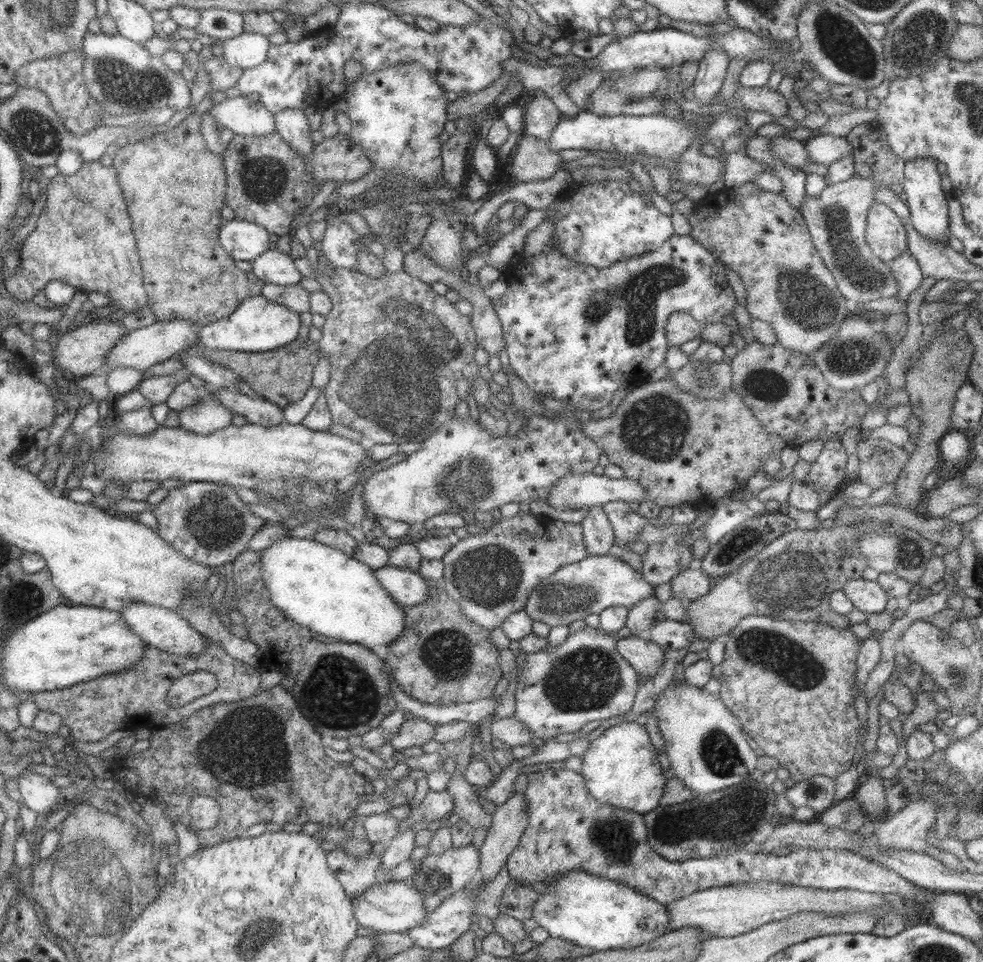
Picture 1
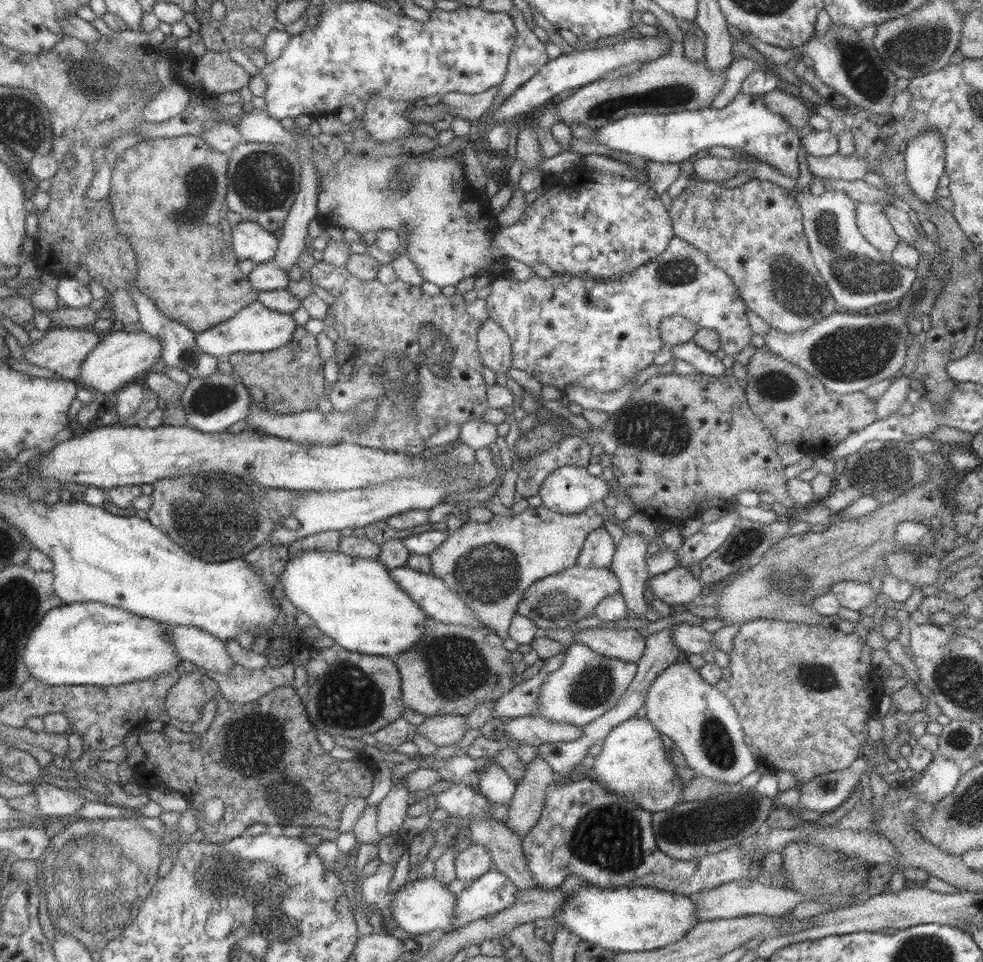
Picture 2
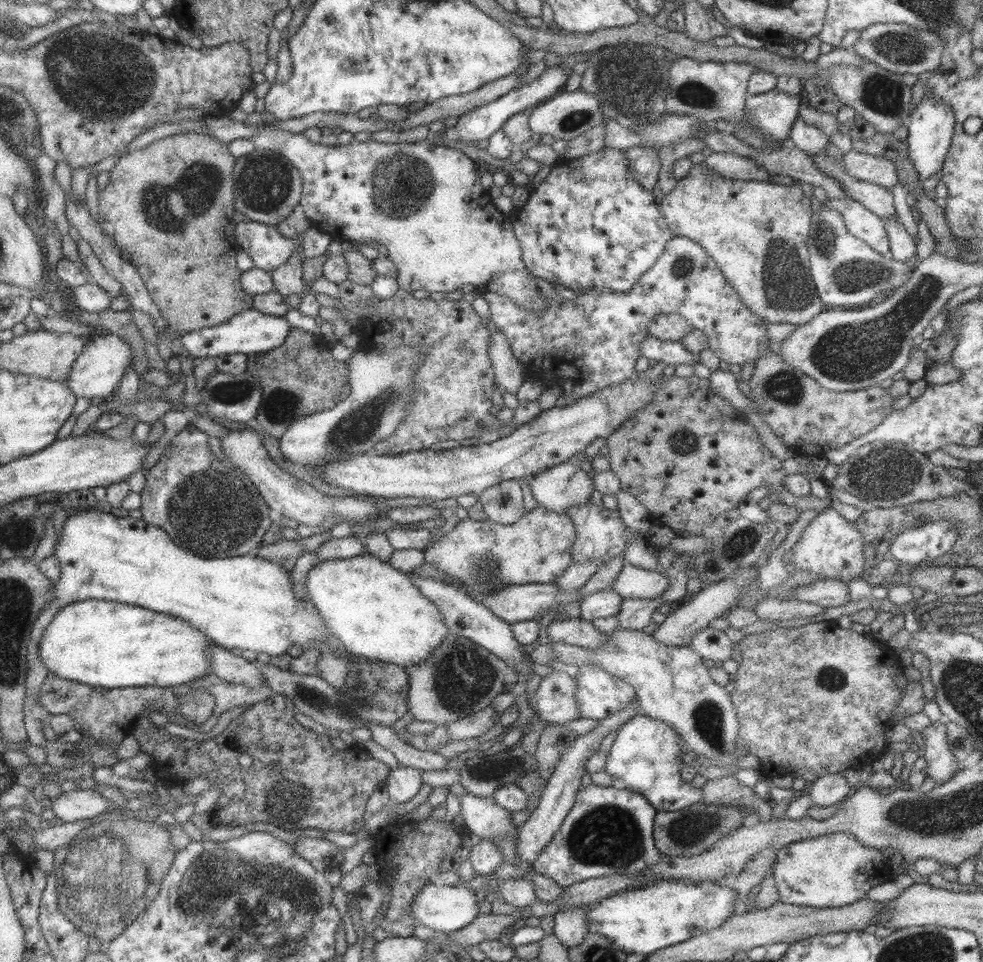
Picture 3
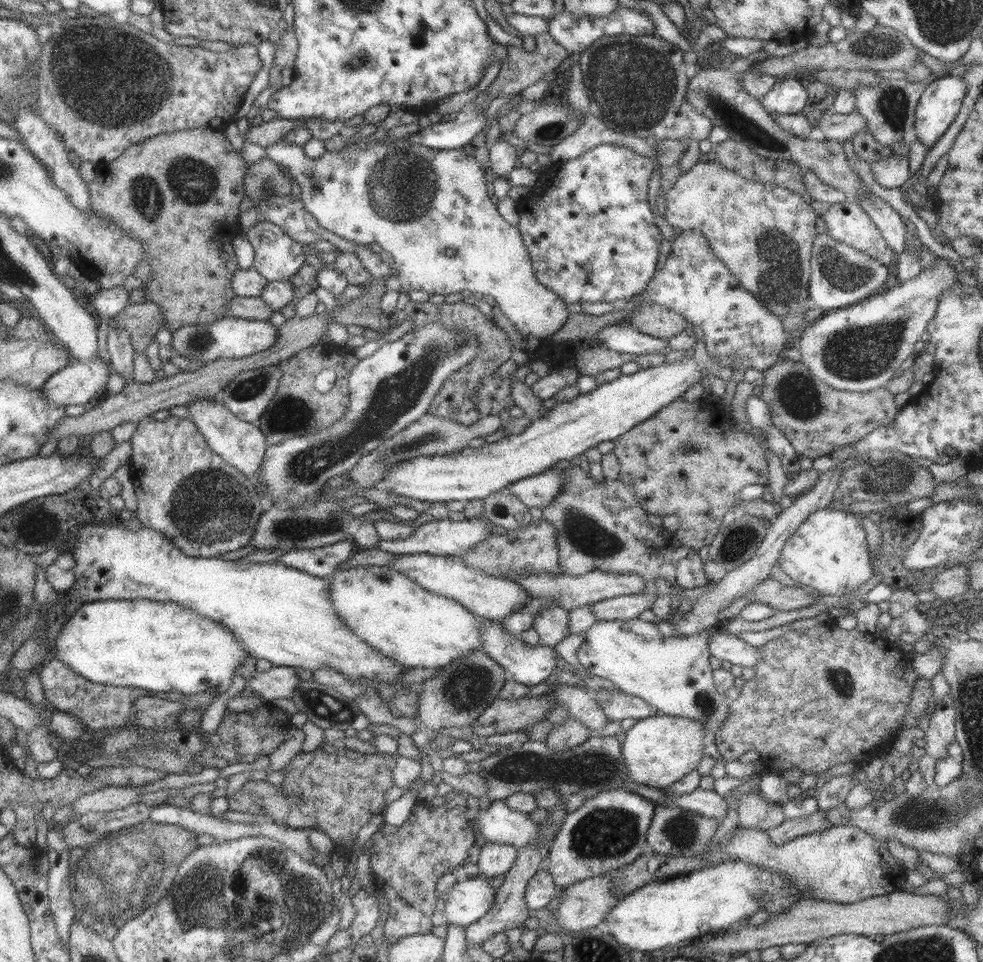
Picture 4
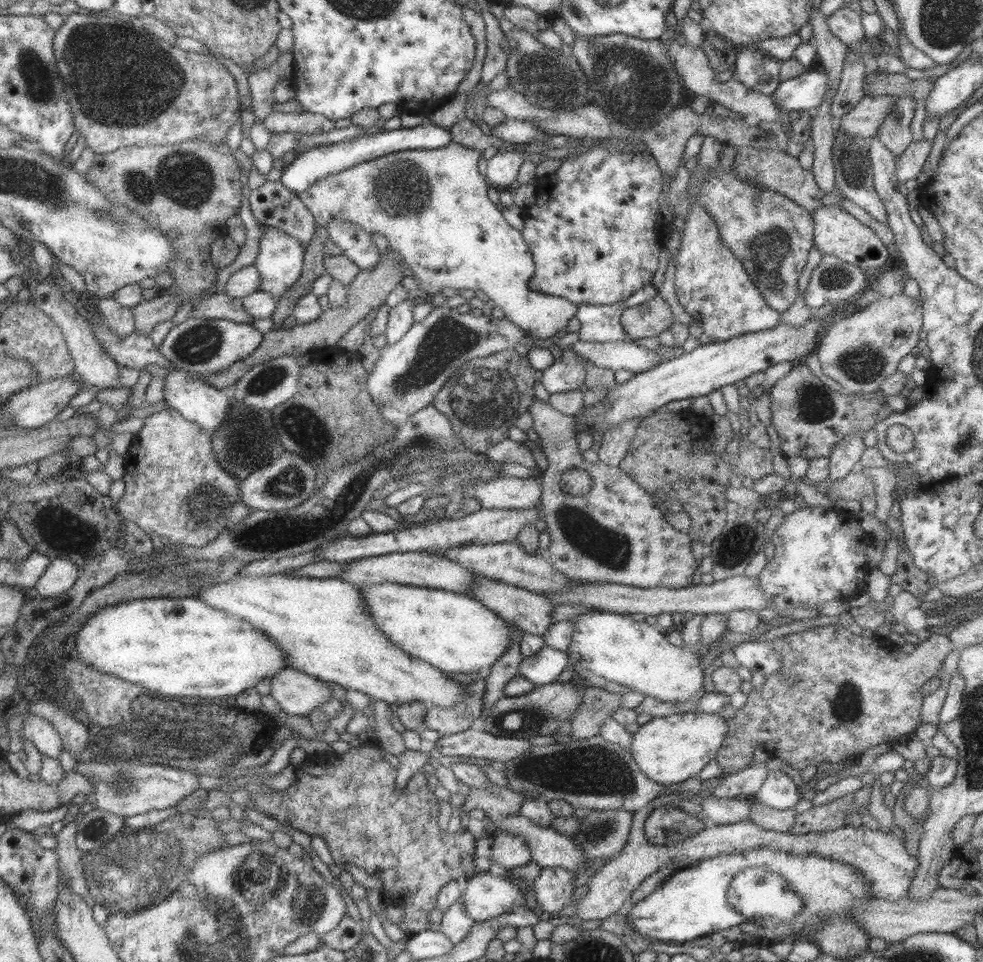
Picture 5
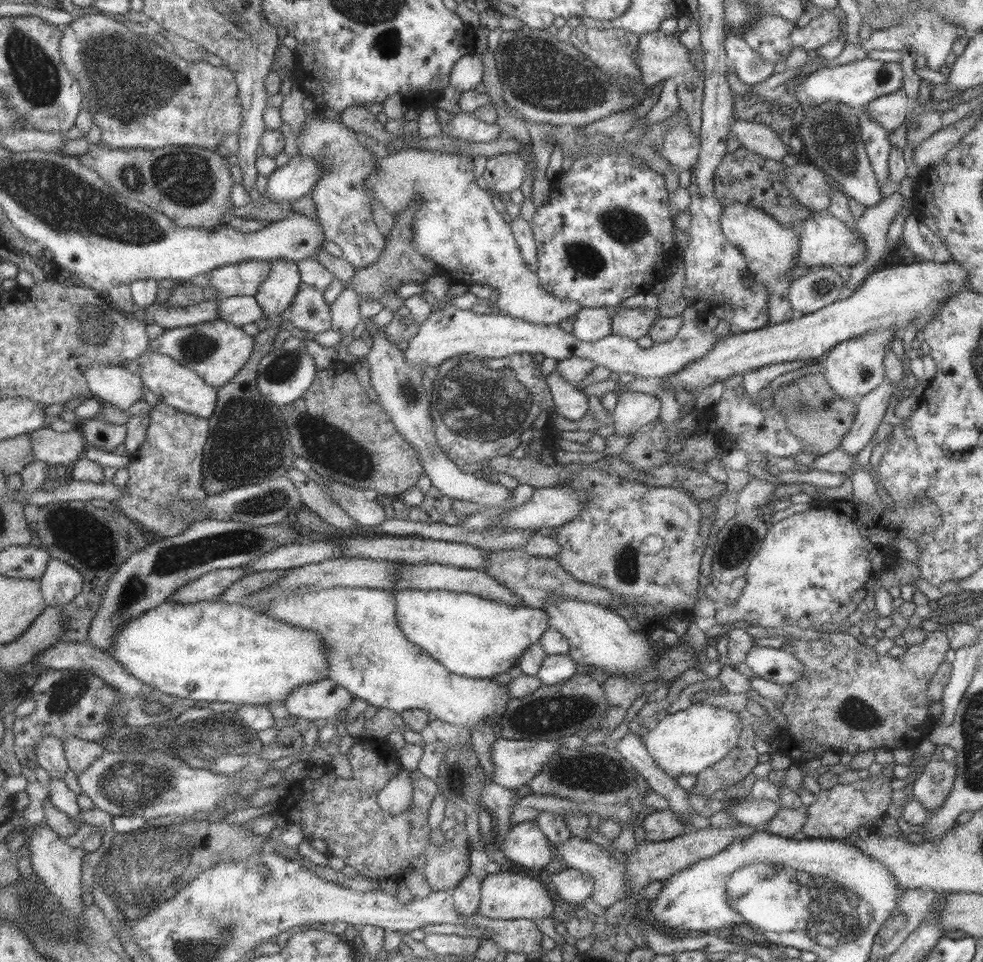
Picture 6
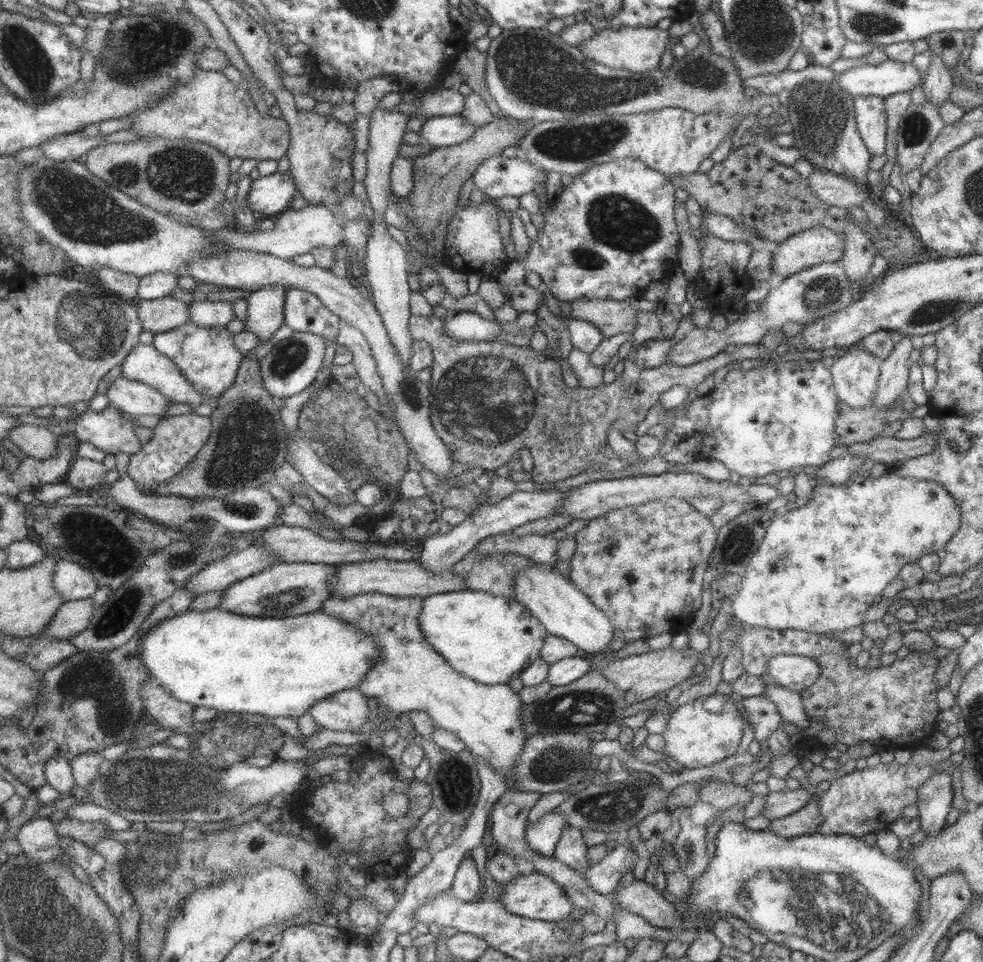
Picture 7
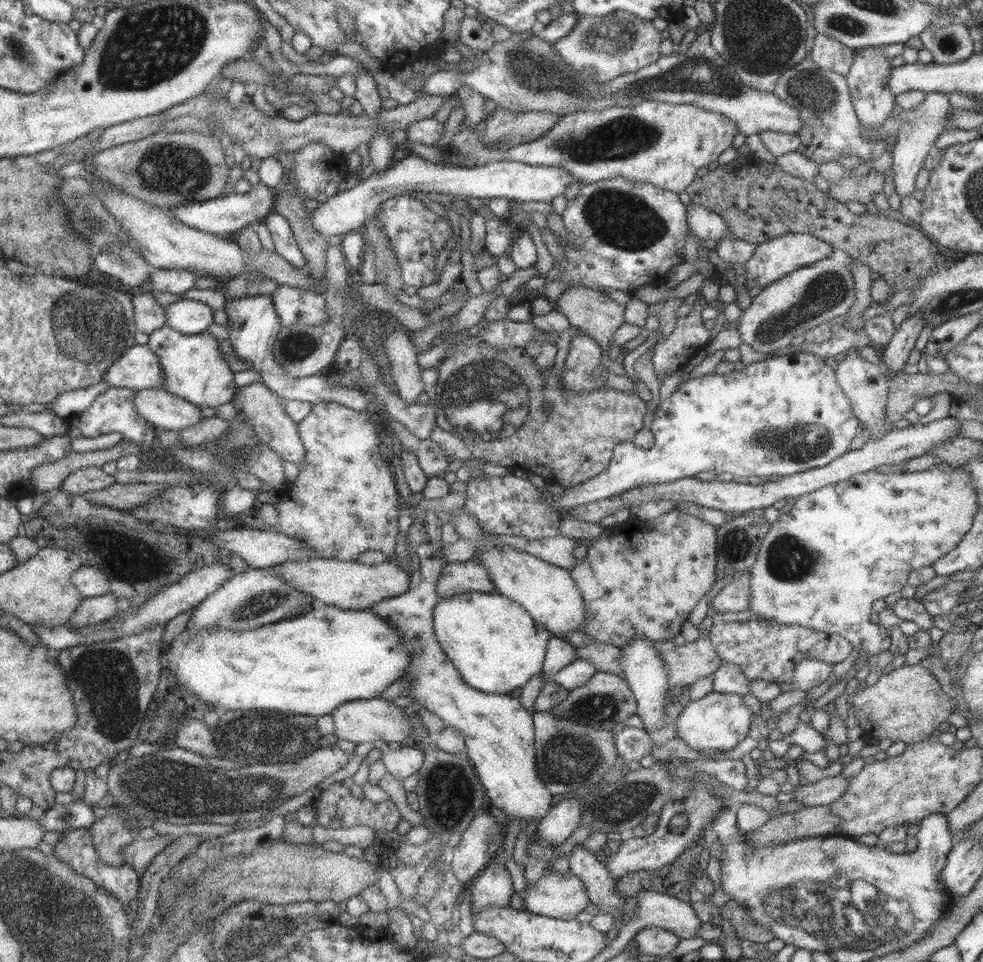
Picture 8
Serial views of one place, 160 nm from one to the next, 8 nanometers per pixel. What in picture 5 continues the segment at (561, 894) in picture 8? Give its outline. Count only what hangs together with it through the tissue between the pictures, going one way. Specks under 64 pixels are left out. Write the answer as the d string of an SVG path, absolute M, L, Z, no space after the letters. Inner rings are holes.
M481 871L467 876L466 887L461 892L463 910L473 921L489 921L515 907L525 904L526 889L507 876L492 876Z

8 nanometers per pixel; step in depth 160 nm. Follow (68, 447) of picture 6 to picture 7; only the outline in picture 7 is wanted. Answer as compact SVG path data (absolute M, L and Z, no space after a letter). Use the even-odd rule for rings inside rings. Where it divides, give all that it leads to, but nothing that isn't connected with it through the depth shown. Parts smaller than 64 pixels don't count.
M21 424L6 437L27 456L43 458L56 451L56 436L44 427Z

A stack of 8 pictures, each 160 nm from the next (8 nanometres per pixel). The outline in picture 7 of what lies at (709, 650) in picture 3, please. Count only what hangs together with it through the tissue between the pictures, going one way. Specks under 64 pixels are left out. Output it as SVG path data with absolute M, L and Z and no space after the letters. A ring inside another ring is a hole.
M795 654L773 657L769 659L765 668L766 674L771 676L779 687L797 693L811 687L821 673L815 659Z

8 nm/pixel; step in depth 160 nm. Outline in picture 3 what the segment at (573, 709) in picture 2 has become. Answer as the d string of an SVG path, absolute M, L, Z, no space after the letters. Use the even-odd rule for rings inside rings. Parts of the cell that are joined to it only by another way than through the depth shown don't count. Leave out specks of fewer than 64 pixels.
M593 665L578 667L573 681L580 718L599 721L623 711L629 703L636 700L633 687Z

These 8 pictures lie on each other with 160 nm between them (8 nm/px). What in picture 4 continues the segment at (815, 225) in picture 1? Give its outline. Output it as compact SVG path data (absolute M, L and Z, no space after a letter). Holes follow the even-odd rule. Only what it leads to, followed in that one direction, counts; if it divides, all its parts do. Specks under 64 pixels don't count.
M827 232L821 235L815 234L810 250L810 278L809 299L813 307L823 311L833 310L837 306L849 306L859 303L859 300L868 298L871 292L875 292L886 281L888 272L887 264L879 264L876 260L831 239Z

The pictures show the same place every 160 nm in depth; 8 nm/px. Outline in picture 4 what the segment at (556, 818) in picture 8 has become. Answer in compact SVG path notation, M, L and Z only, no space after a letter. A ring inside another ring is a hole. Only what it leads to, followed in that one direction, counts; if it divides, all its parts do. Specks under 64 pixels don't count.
M487 842L480 848L476 865L479 874L485 877L504 875L513 866L518 849L514 846Z

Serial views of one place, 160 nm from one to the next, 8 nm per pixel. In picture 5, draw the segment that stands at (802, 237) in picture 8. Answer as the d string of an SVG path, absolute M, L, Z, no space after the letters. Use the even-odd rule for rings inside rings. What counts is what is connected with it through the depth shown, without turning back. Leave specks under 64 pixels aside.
M822 205L813 211L811 219L813 219L812 246L815 246L821 255L832 254L847 264L859 266L865 272L880 270L888 261L888 248L879 241L873 230L863 226L839 206Z

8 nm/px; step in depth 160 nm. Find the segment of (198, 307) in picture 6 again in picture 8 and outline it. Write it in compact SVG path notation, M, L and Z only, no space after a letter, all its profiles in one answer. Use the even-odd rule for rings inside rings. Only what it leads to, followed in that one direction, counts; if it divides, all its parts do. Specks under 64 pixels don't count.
M151 294L131 296L130 302L134 309L133 318L136 330L149 334L164 324L164 309Z

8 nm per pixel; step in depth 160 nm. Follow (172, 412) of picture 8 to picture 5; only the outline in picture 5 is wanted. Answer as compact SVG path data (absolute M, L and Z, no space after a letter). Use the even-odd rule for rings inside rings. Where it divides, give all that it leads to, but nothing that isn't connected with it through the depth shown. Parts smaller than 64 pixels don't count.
M39 278L37 282L35 292L30 294L29 300L59 325L73 359L74 375L78 376L85 386L95 386L98 389L118 388L120 366L101 348L99 341L94 339L85 316L75 311L71 301L67 302L63 299L63 292L59 290L57 284L50 285L46 280Z

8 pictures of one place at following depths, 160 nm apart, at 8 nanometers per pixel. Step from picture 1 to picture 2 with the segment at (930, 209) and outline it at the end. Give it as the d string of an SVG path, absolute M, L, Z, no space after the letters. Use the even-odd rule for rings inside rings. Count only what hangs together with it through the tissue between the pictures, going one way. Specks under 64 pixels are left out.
M925 129L906 142L904 174L909 190L925 204L935 204L939 178L944 176L943 137Z

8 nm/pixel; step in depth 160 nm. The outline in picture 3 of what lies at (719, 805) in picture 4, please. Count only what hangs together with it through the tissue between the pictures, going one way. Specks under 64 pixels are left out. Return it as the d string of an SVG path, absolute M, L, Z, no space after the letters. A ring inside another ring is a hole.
M636 715L622 724L612 742L605 761L605 773L613 777L619 787L627 788L646 798L656 811L679 811L685 807L703 802L701 788L693 788L691 784L681 780L680 771L685 755L681 752L682 738L663 721L653 720L644 715Z

